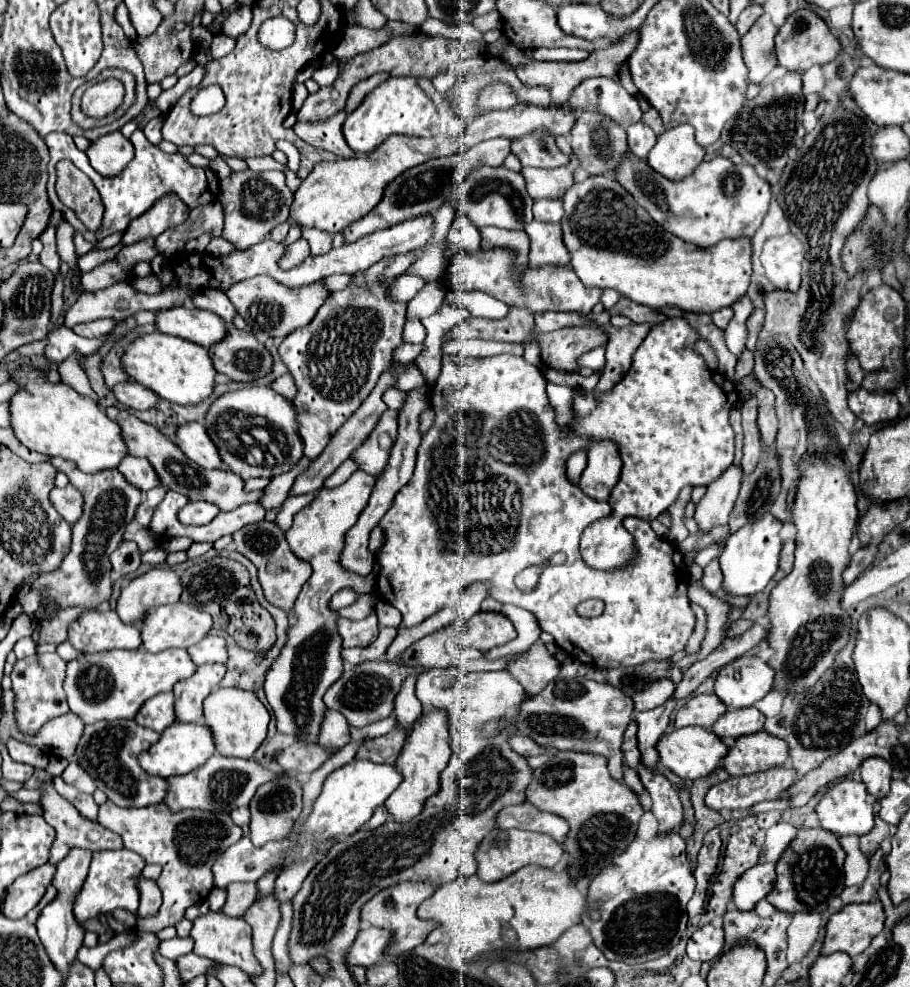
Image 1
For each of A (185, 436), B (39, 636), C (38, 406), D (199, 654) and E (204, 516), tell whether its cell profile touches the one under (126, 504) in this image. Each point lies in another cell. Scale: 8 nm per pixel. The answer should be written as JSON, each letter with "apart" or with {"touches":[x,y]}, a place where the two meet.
{"A":"apart","B":{"touches":[72,606]},"C":{"touches":[79,468]},"D":"apart","E":"apart"}

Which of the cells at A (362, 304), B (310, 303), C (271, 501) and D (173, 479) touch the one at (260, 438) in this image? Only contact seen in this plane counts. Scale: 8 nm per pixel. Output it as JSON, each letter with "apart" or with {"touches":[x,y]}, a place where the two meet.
{"A":{"touches":[298,428]},"B":"apart","C":{"touches":[280,472]},"D":{"touches":[234,473]}}

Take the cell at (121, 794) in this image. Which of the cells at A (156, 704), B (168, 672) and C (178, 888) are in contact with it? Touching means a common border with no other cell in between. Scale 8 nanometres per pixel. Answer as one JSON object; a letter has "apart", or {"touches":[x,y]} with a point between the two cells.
{"A":{"touches":[147,727]},"B":{"touches":[110,720]},"C":{"touches":[133,806]}}

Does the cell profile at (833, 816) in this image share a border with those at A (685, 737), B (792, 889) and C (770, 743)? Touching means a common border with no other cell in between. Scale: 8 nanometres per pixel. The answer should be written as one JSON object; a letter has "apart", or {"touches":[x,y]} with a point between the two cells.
{"A":"apart","B":{"touches":[828,831]},"C":"apart"}

